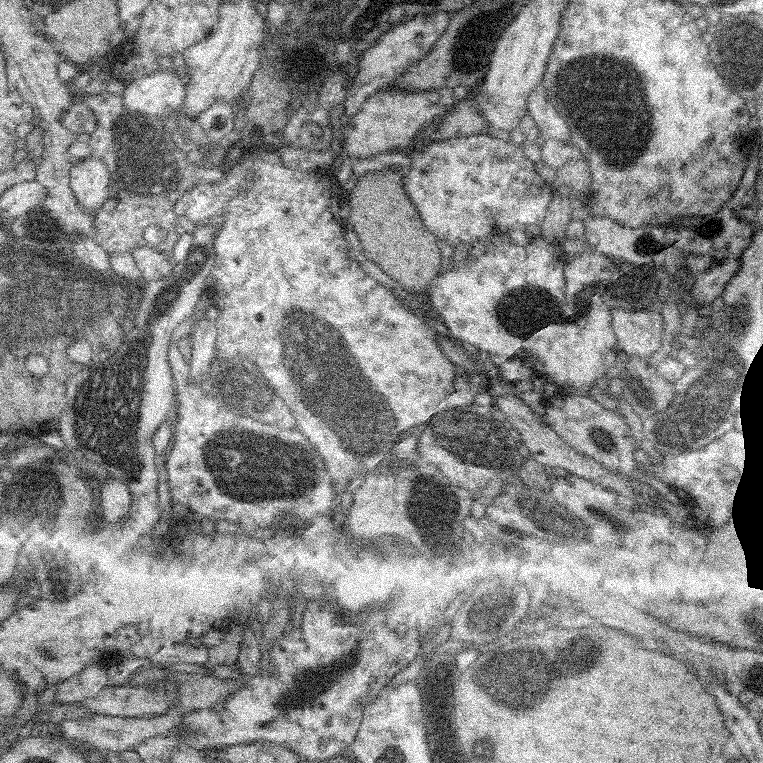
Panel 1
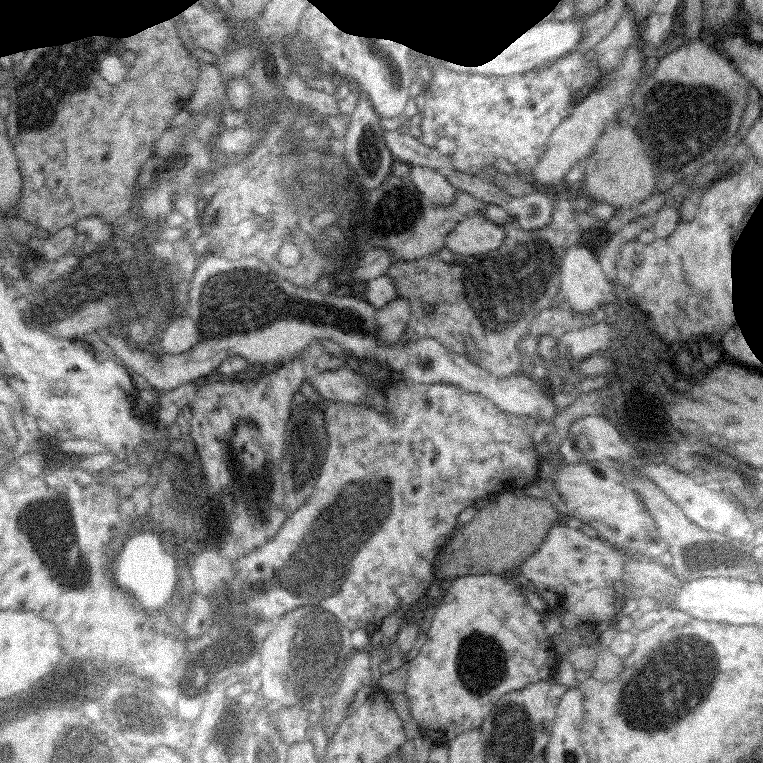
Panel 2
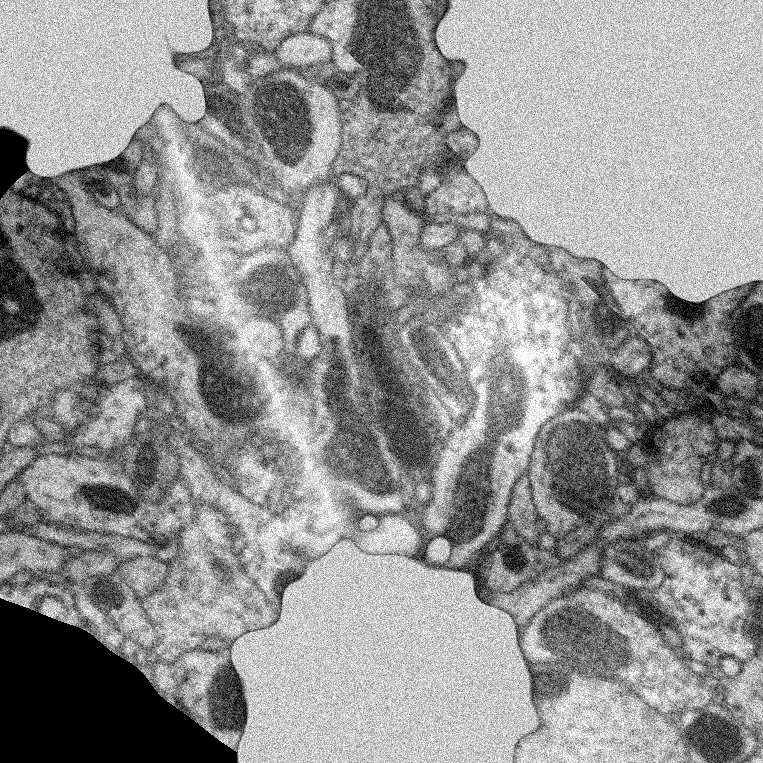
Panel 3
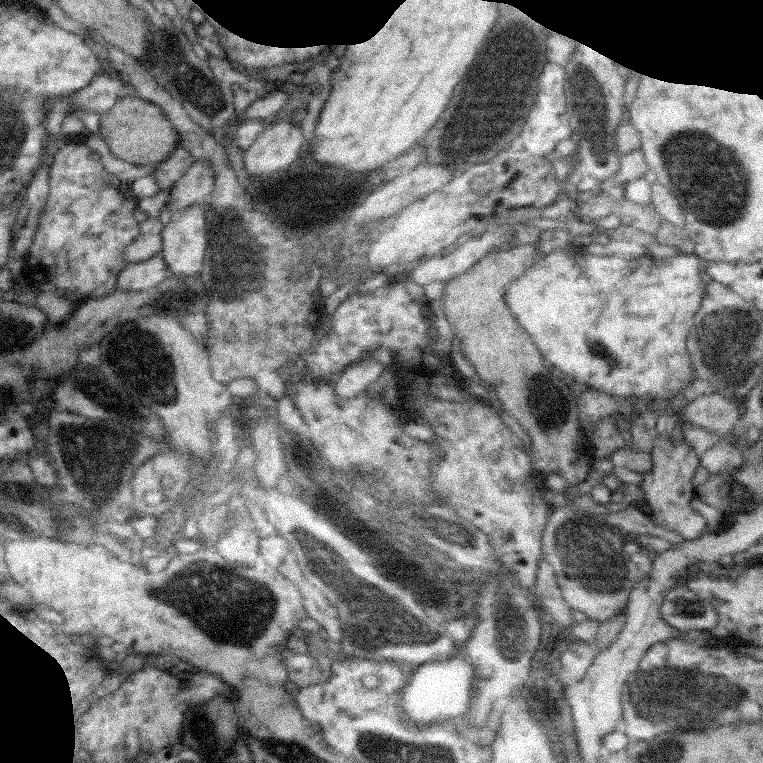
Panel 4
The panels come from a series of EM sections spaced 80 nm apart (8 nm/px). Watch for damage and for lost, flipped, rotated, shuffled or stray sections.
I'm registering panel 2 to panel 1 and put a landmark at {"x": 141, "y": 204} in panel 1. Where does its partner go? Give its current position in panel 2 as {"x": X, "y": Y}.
{"x": 457, "y": 291}

